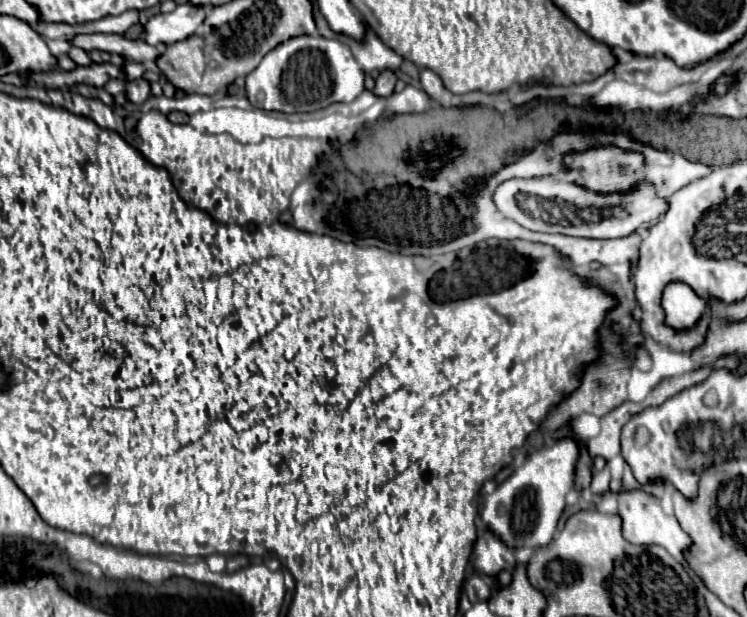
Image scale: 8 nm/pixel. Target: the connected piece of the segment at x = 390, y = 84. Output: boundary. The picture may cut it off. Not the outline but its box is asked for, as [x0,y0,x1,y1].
[374,70,396,98]

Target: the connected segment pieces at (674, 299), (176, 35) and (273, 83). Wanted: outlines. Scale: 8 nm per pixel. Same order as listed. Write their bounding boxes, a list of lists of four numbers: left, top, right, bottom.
[[662,282,710,332],[144,4,204,44],[244,36,364,114]]

